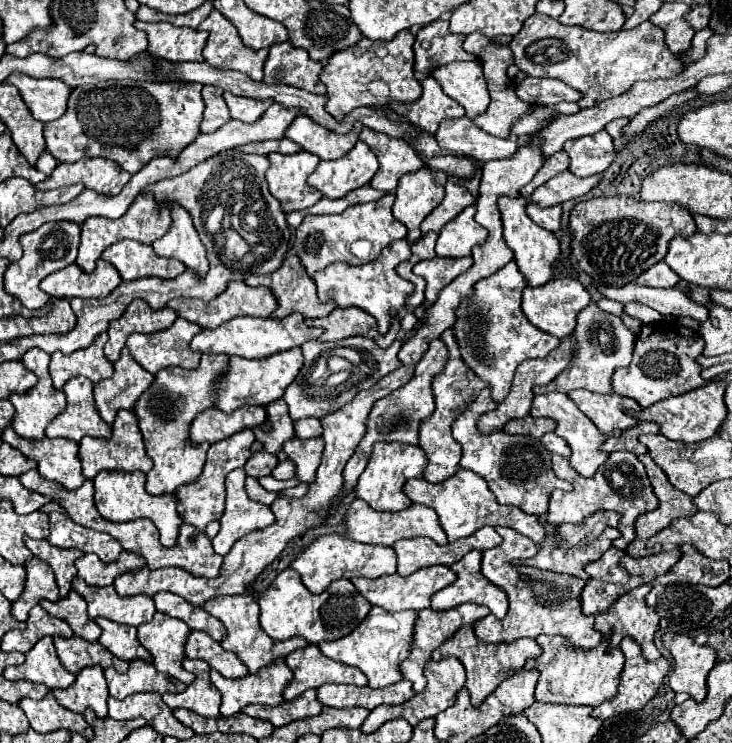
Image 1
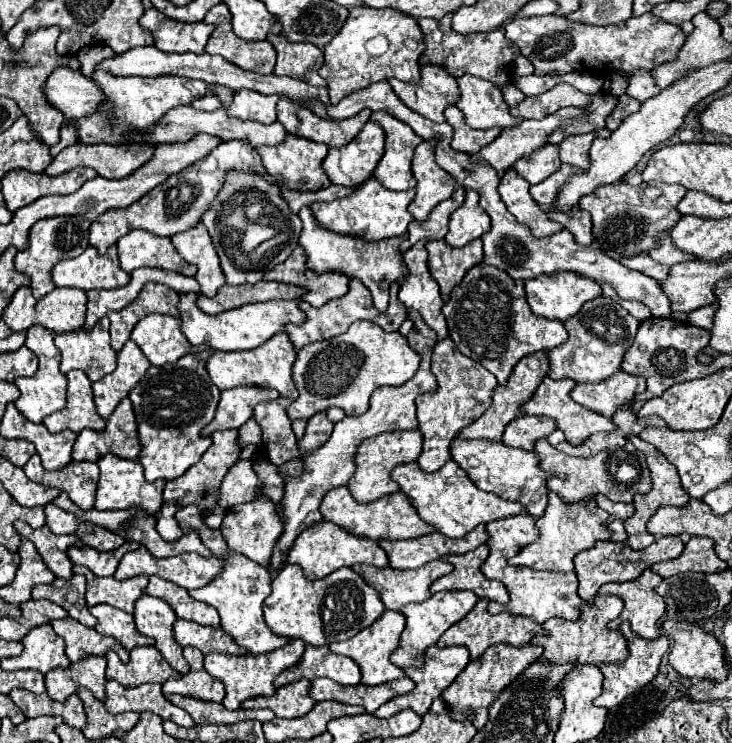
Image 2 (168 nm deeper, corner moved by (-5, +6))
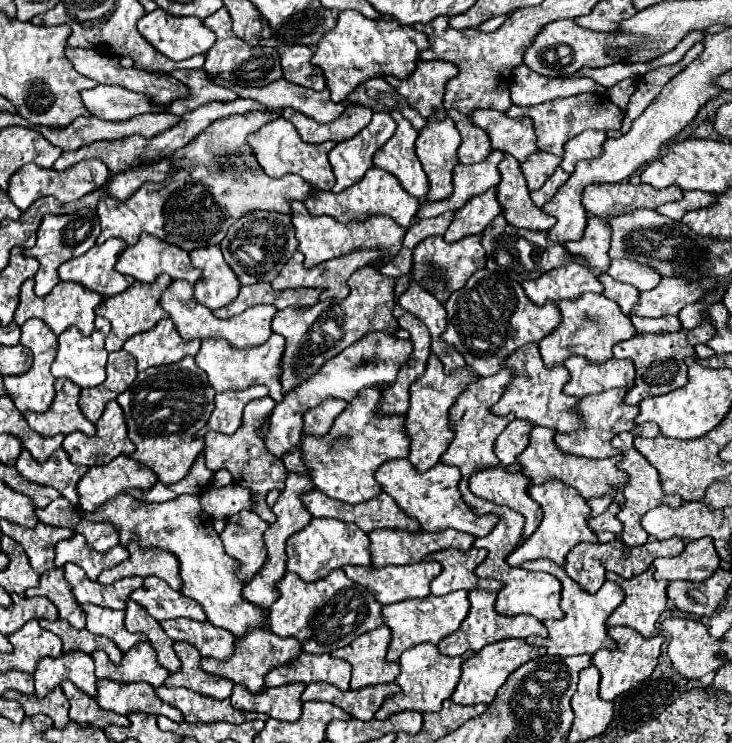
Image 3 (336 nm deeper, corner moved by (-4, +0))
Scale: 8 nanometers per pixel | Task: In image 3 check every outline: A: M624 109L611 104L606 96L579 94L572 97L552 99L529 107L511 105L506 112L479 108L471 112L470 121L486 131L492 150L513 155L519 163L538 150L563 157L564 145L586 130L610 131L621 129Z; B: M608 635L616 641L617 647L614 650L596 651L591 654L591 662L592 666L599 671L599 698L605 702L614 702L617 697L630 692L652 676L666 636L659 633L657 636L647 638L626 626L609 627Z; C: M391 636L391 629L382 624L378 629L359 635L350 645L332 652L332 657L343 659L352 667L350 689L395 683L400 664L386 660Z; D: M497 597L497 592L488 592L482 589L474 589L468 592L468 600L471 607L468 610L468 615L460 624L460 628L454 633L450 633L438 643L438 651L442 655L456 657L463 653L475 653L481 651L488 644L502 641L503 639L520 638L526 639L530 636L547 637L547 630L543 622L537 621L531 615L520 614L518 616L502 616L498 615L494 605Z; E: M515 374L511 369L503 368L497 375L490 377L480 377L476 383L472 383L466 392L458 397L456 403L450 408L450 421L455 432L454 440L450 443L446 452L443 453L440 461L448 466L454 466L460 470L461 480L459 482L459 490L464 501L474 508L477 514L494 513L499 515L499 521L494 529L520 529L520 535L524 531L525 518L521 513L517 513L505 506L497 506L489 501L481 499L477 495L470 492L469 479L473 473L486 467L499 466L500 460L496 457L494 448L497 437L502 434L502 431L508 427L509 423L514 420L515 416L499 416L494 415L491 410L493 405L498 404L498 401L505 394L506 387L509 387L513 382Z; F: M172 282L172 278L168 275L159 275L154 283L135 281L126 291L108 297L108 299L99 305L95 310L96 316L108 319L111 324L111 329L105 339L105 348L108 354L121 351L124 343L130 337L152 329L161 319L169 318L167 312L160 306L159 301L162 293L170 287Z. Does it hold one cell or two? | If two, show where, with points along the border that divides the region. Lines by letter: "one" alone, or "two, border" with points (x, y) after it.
A: two, border (505, 112), (510, 117), (525, 115), (530, 120), (534, 132), (535, 145), (539, 149)
B: one
C: one
D: one
E: one
F: one

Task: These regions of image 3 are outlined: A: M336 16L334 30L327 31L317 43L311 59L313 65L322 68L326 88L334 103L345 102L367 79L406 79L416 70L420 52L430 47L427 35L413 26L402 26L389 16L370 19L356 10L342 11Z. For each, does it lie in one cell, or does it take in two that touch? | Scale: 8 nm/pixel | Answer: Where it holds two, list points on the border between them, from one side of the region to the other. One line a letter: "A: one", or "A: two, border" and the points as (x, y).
A: one

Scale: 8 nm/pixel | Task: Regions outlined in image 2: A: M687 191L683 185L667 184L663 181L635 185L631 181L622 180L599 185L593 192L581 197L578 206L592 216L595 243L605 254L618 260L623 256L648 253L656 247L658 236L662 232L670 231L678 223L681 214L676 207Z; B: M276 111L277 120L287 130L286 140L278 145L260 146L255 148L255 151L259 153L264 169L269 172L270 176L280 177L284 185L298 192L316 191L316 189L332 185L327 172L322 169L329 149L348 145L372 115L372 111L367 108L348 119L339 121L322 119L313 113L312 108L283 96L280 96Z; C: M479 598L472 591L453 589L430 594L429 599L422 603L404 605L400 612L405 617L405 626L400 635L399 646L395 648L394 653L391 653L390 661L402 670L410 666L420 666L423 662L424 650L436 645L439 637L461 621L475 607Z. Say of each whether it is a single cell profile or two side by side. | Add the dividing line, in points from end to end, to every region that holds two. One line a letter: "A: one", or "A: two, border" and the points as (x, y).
A: one
B: two, border (287, 133), (323, 142), (329, 148)
C: one

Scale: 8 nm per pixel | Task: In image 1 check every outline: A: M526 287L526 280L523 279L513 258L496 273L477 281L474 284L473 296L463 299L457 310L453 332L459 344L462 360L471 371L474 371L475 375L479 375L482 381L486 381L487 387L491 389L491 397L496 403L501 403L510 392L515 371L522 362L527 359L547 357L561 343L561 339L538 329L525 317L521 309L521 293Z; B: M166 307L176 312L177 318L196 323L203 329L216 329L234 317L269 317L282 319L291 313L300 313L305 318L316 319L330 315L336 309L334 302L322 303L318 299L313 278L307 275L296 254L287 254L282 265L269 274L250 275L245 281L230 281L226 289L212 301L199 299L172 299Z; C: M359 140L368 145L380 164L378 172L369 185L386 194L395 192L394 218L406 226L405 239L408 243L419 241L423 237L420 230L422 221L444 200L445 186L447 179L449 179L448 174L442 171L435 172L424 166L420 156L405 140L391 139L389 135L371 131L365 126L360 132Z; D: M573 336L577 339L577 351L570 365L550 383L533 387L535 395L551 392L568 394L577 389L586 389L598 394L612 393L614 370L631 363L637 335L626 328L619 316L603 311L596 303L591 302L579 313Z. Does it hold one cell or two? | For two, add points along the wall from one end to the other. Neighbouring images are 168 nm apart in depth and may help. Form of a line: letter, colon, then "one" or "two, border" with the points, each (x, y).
A: one
B: two, border (243, 282), (254, 287), (258, 285), (265, 286), (271, 292), (276, 305), (270, 315)
C: two, border (423, 166), (412, 173), (404, 174), (397, 181), (395, 191)
D: one

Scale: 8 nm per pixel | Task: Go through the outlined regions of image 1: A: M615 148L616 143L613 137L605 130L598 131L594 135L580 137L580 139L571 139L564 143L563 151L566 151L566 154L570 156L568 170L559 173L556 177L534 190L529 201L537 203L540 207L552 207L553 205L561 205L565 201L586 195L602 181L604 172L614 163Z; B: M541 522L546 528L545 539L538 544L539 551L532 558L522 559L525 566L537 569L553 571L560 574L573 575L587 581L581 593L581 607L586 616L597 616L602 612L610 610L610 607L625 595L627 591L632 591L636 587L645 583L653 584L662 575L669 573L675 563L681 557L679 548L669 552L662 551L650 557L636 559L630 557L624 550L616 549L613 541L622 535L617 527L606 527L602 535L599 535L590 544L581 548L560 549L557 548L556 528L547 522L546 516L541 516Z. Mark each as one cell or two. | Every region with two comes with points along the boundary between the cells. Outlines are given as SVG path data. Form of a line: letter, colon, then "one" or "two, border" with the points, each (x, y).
A: two, border (568, 170), (577, 176), (583, 177), (597, 173), (602, 174)
B: two, border (612, 546), (584, 568), (589, 576), (587, 582)

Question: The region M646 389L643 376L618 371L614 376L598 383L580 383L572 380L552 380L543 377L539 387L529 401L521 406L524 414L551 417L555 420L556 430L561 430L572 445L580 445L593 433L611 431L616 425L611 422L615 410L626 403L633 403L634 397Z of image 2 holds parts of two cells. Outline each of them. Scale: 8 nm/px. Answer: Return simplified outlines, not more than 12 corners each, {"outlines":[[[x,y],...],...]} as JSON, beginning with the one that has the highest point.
{"outlines":[[[618,371],[576,384],[570,396],[604,417],[646,389],[643,376]],[[543,377],[521,406],[551,417],[569,443],[614,430],[610,418],[576,403],[576,382]]]}

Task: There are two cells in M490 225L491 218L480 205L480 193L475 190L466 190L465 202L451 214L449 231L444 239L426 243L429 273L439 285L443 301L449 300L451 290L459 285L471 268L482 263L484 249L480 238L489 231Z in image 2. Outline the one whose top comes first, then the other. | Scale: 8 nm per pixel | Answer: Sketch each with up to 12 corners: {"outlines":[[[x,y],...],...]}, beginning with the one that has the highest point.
{"outlines":[[[466,190],[444,241],[463,247],[489,231],[480,193]],[[480,238],[463,247],[444,239],[425,248],[430,276],[443,301],[482,263]]]}

